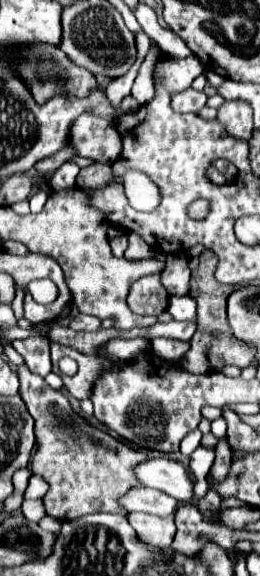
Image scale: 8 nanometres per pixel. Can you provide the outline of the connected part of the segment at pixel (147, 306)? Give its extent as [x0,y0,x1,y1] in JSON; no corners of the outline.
[128,272,168,316]

